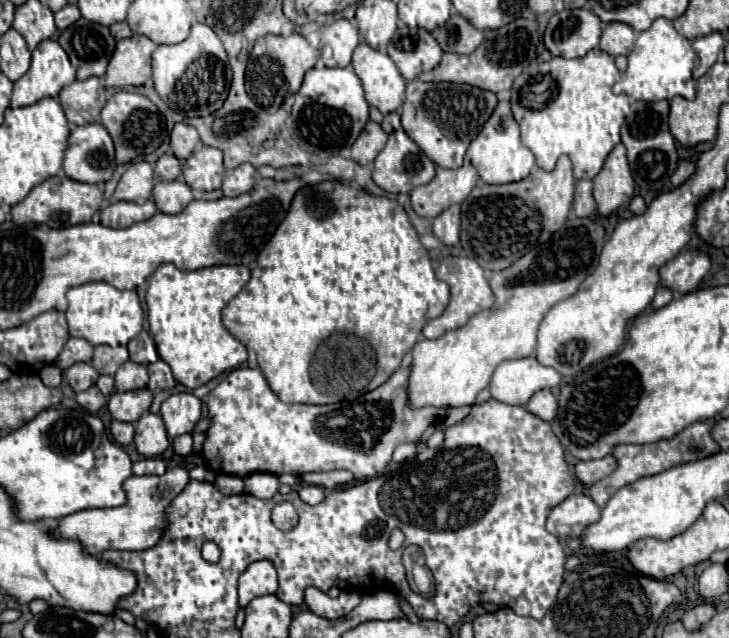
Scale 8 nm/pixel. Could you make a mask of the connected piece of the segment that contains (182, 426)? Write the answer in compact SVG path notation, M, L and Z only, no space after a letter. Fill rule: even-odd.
M176 393L162 403L160 415L164 419L168 437L174 439L194 429L194 425L202 417L202 403L192 393Z

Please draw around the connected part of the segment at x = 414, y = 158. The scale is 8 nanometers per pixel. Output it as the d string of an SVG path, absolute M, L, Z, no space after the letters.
M396 129L388 135L388 143L380 151L380 155L376 155L372 179L386 193L396 193L398 195L398 193L410 193L418 185L430 183L434 171L436 171L436 165L420 151L420 147L404 133L404 129Z

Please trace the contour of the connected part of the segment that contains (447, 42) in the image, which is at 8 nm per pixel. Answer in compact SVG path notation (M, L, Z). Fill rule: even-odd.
M452 15L448 23L432 33L446 53L466 53L470 55L482 41L484 33L472 27L462 15Z

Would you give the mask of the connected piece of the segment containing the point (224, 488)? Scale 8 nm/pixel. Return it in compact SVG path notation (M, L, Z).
M218 475L216 481L214 481L216 489L222 491L224 495L238 495L244 491L244 481L240 477L234 477L234 475Z

